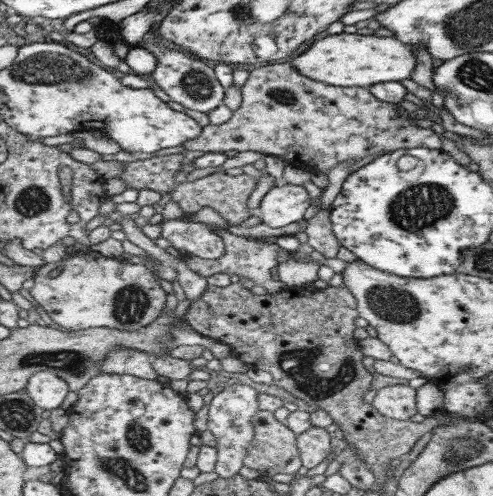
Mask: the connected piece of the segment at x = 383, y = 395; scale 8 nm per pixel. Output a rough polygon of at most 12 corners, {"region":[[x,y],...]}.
{"region":[[409,384],[378,389],[372,404],[381,415],[407,423],[417,415]]}

